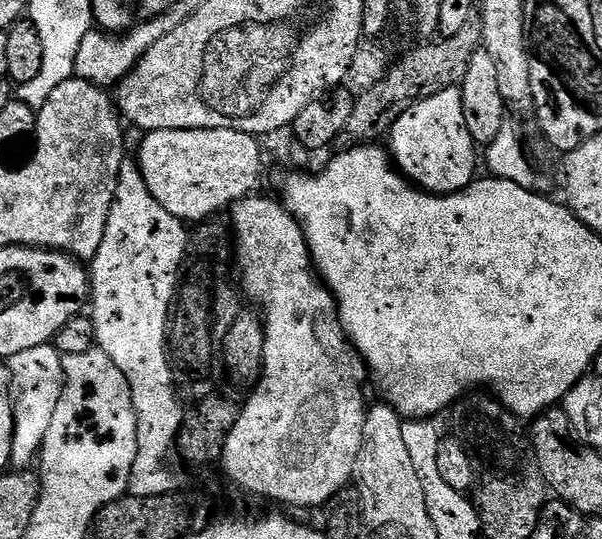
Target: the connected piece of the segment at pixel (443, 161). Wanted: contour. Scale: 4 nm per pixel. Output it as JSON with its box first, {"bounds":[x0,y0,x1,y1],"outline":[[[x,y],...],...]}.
{"bounds":[388,89,478,194],"outline":[[[460,89],[441,91],[403,112],[388,135],[388,142],[396,169],[412,185],[428,193],[454,194],[475,181],[473,169],[477,166],[478,147],[471,132],[467,132],[467,120],[463,120]]]}

